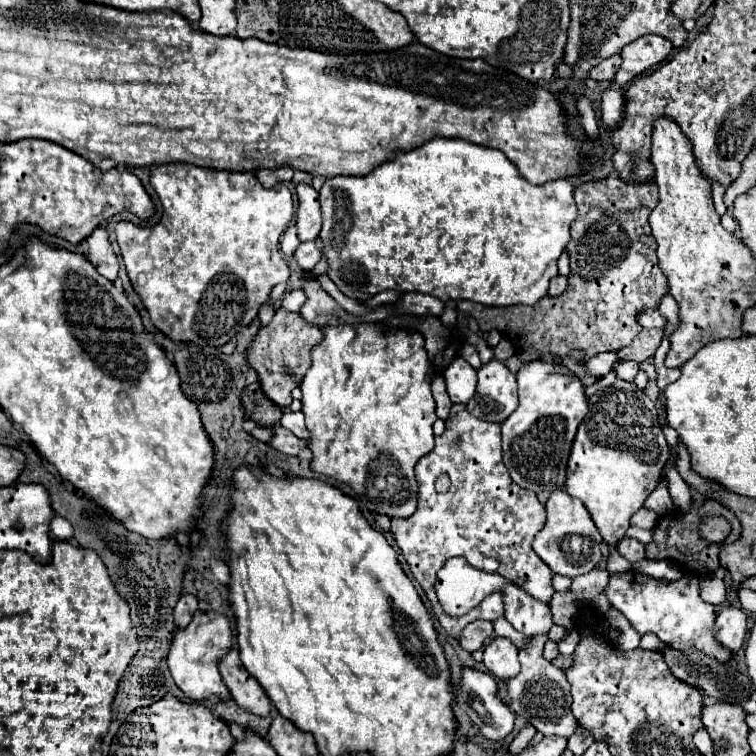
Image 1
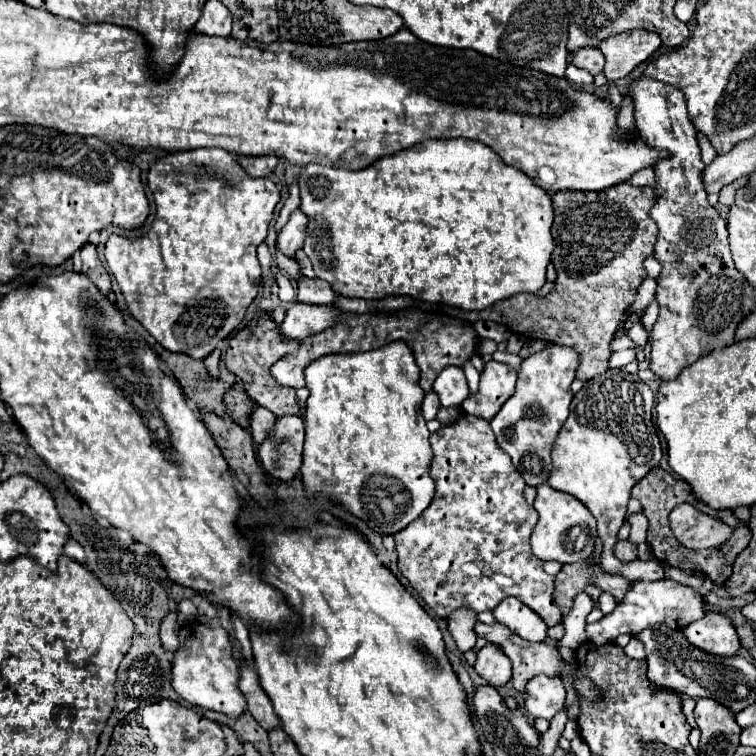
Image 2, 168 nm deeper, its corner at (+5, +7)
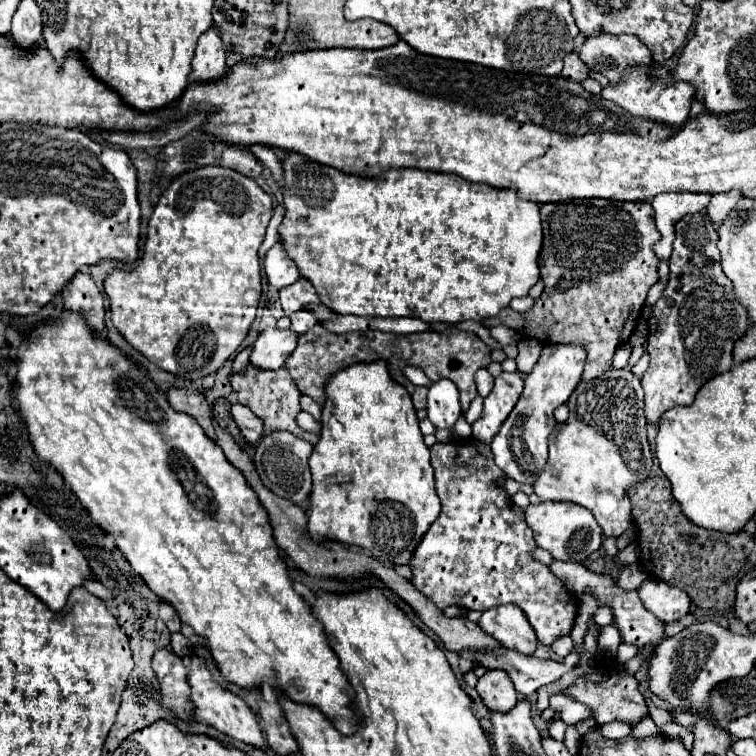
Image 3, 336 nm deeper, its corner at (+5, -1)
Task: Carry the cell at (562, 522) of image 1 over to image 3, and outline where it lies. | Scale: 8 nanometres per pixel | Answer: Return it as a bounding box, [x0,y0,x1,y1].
[524,502,602,562]

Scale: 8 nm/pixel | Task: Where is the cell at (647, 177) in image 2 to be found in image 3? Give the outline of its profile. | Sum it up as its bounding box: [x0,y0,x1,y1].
[652,192,710,260]

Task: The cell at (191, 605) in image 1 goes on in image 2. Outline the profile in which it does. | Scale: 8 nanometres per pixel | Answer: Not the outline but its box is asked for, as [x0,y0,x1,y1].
[160,612,178,652]

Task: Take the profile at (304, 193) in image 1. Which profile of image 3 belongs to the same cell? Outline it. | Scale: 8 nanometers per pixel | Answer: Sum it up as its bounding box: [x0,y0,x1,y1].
[264,244,300,290]

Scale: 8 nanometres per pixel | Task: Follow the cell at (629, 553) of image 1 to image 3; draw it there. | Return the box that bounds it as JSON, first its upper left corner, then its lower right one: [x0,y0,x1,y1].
[618,564,646,590]

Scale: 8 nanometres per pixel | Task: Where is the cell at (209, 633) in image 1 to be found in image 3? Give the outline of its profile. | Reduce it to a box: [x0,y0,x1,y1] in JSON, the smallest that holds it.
[188,656,268,750]

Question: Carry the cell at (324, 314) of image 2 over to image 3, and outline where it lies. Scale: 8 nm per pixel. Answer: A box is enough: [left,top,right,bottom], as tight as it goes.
[248,328,298,370]

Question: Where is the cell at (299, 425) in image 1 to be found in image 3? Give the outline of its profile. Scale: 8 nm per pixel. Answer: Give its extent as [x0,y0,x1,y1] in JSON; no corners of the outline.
[254,430,314,504]

